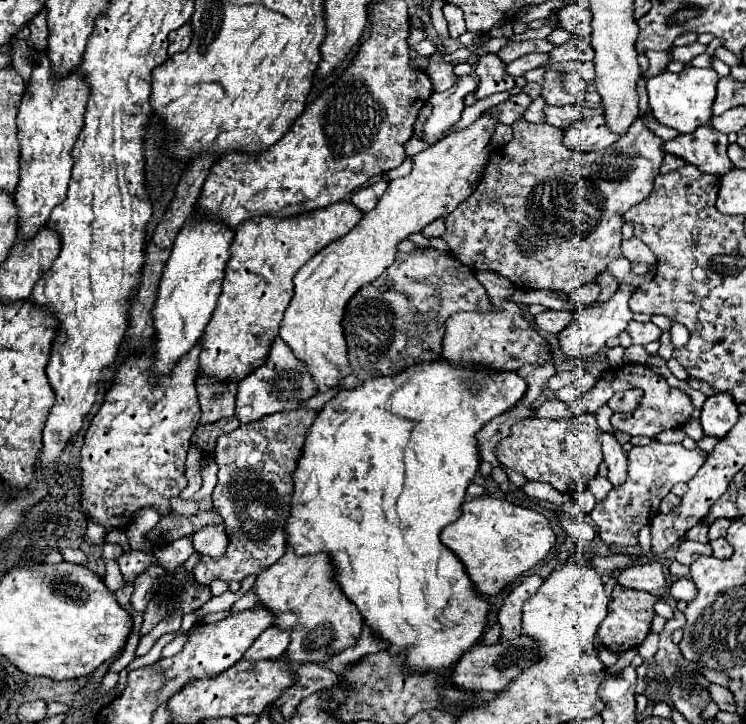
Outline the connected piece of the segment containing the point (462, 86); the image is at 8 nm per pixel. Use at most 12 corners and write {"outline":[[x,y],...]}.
{"outline":[[472,75],[450,91],[432,93],[434,111],[424,139],[436,143],[460,119],[464,97],[476,89]]}

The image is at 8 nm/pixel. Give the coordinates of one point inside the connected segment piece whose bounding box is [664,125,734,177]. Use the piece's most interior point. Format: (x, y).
(705, 148)

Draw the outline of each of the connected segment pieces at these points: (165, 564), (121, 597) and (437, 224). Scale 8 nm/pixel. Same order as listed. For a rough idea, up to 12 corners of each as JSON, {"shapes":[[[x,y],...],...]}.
{"shapes":[[[186,537],[154,547],[164,571],[176,571],[192,553]],[[124,582],[115,595],[126,610],[131,609],[130,598],[133,585]],[[436,219],[422,229],[424,237],[440,237],[444,219]]]}

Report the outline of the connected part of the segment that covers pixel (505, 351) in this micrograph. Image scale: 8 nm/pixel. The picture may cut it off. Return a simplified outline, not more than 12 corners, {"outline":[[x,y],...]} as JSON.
{"outline":[[476,273],[492,311],[446,321],[442,357],[500,371],[542,365],[546,341],[512,295]]}

